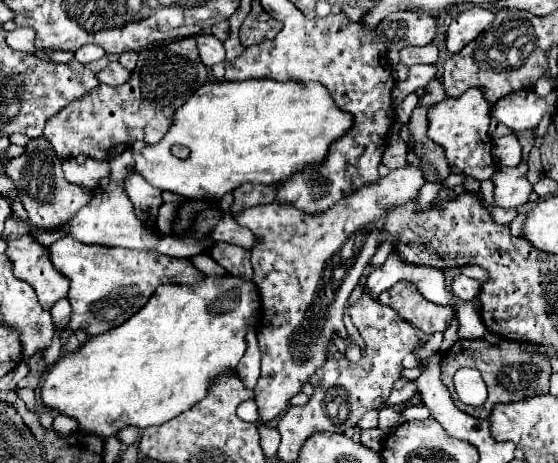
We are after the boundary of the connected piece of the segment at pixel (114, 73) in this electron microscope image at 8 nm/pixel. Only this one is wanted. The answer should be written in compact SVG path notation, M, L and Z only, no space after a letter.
M112 60L104 70L98 72L98 80L102 84L110 84L110 86L120 86L130 78L130 72L126 68L122 68L120 62Z

